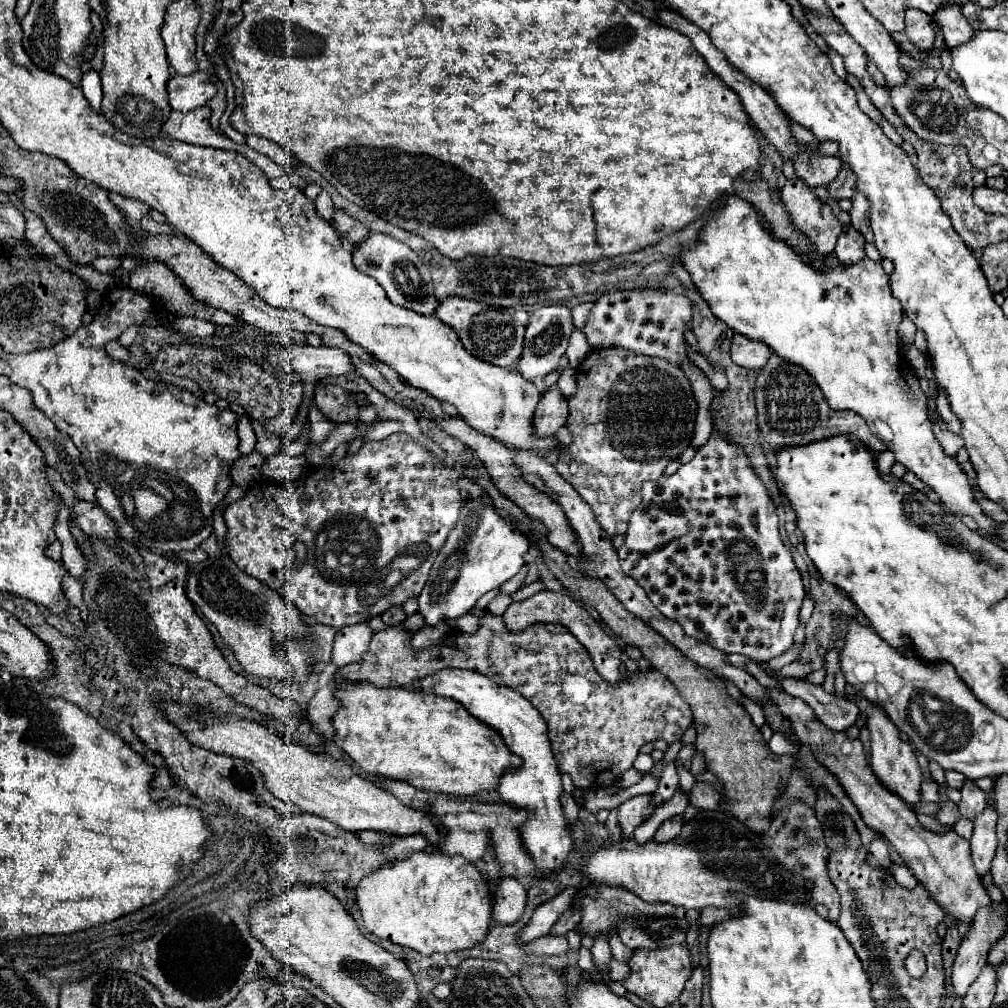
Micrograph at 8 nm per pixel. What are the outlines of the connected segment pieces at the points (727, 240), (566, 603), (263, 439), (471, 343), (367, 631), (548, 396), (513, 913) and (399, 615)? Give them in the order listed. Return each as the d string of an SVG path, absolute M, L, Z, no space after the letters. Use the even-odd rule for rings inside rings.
M728 194L722 196L722 208L714 212L700 228L698 240L690 246L682 246L680 260L688 270L696 290L708 302L718 320L728 324L728 328L738 334L744 334L752 340L764 340L778 356L802 366L816 380L832 410L852 410L862 416L868 426L884 422L890 428L890 436L884 436L884 442L888 450L894 452L896 462L904 464L926 486L930 486L946 508L972 516L978 522L978 530L994 538L998 524L980 510L974 500L968 476L960 470L956 458L944 454L932 434L932 424L926 412L926 396L920 390L918 378L900 354L896 330L904 310L902 304L890 294L888 274L884 272L882 262L864 258L858 264L840 264L840 268L832 266L826 274L820 274L808 266L800 254L788 248L786 242L776 240L764 230L750 202Z
M542 590L522 602L512 602L508 606L508 610L504 612L504 622L508 626L508 630L512 628L512 632L520 632L532 624L538 624L538 622L546 622L546 620L552 620L554 624L562 624L566 626L582 644L584 648L588 650L590 657L592 658L594 668L598 670L598 674L610 682L610 684L616 684L620 680L620 646L614 638L610 638L602 626L586 612L584 606L578 606L578 602L574 602L568 594L560 594L560 592L550 592L550 590Z
M257 420L251 421L251 426L255 432L258 442L256 443L255 449L262 454L265 459L278 454L280 451L281 440L278 436L266 432L262 427L262 424Z
M450 296L446 300L440 302L436 316L448 324L458 338L462 340L464 348L474 354L476 358L496 364L496 366L506 366L512 368L516 366L516 360L520 358L522 352L522 338L524 338L524 330L526 330L526 310L498 310L492 308L488 304L480 304L474 300L464 300L464 298L456 298Z
M368 622L352 624L352 628L342 628L336 634L332 662L338 668L352 664L352 662L360 662L368 650L370 638L372 638L372 628L368 626Z
M558 386L548 388L542 394L542 400L540 400L536 414L534 414L534 420L532 420L536 436L540 436L540 438L554 436L556 430L566 424L566 418L568 418L566 398L562 396Z
M502 878L494 898L494 920L498 924L516 924L526 908L526 888L514 878Z
M396 606L396 608L388 608L382 614L382 620L384 620L386 626L396 626L396 624L402 624L406 620L406 614L404 614L402 606Z

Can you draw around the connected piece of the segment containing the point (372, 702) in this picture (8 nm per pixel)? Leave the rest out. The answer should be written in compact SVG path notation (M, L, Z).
M370 682L340 684L336 688L336 700L340 702L340 708L332 716L332 726L336 730L334 744L340 746L364 772L390 780L402 780L430 794L476 796L480 792L496 790L500 776L508 768L520 766L520 758L512 756L512 752L504 748L500 734L492 732L492 728L484 728L484 724L470 716L462 704L456 704L456 700L416 692L404 686L380 688Z

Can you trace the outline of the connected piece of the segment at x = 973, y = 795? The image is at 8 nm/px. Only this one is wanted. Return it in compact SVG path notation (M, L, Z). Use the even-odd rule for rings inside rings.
M968 780L960 792L962 792L962 802L960 802L962 816L978 816L986 808L986 794L974 782Z

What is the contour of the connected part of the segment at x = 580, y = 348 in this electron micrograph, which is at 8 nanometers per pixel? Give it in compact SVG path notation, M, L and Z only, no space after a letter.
M574 329L569 338L566 350L569 365L572 368L577 369L585 357L590 353L590 349L591 347L582 331L580 329Z

